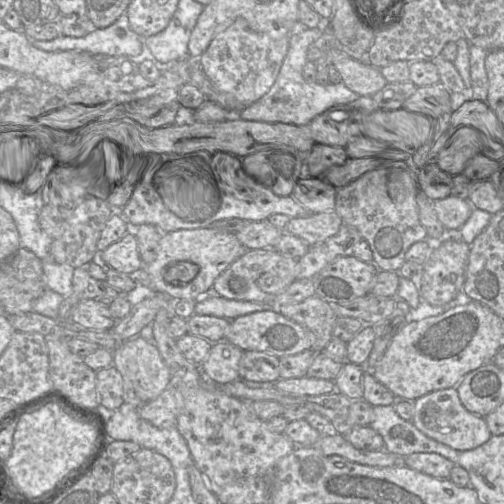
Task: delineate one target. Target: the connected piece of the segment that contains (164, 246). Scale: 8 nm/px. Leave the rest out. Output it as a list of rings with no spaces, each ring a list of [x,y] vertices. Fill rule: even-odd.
[[[217,228],[181,229],[164,233],[156,259],[144,264],[134,276],[150,291],[164,293],[173,301],[198,300],[212,291],[216,278],[246,249],[233,232]]]

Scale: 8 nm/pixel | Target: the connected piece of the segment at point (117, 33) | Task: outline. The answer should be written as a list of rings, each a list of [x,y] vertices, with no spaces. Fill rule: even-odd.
[[[126,12],[109,27],[95,29],[81,38],[60,36],[51,41],[30,42],[48,52],[85,51],[92,55],[136,57],[143,51],[141,38],[131,30]]]

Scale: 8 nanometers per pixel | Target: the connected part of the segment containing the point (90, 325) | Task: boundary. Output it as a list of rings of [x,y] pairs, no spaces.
[[[97,299],[79,302],[74,308],[71,321],[91,330],[111,330],[116,320],[108,306]]]

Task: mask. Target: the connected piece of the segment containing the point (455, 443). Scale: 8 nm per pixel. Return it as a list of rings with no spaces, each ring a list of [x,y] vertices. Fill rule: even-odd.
[[[455,387],[430,392],[413,401],[411,422],[423,434],[453,449],[472,450],[486,443],[492,436],[485,418],[468,411],[460,401]]]

